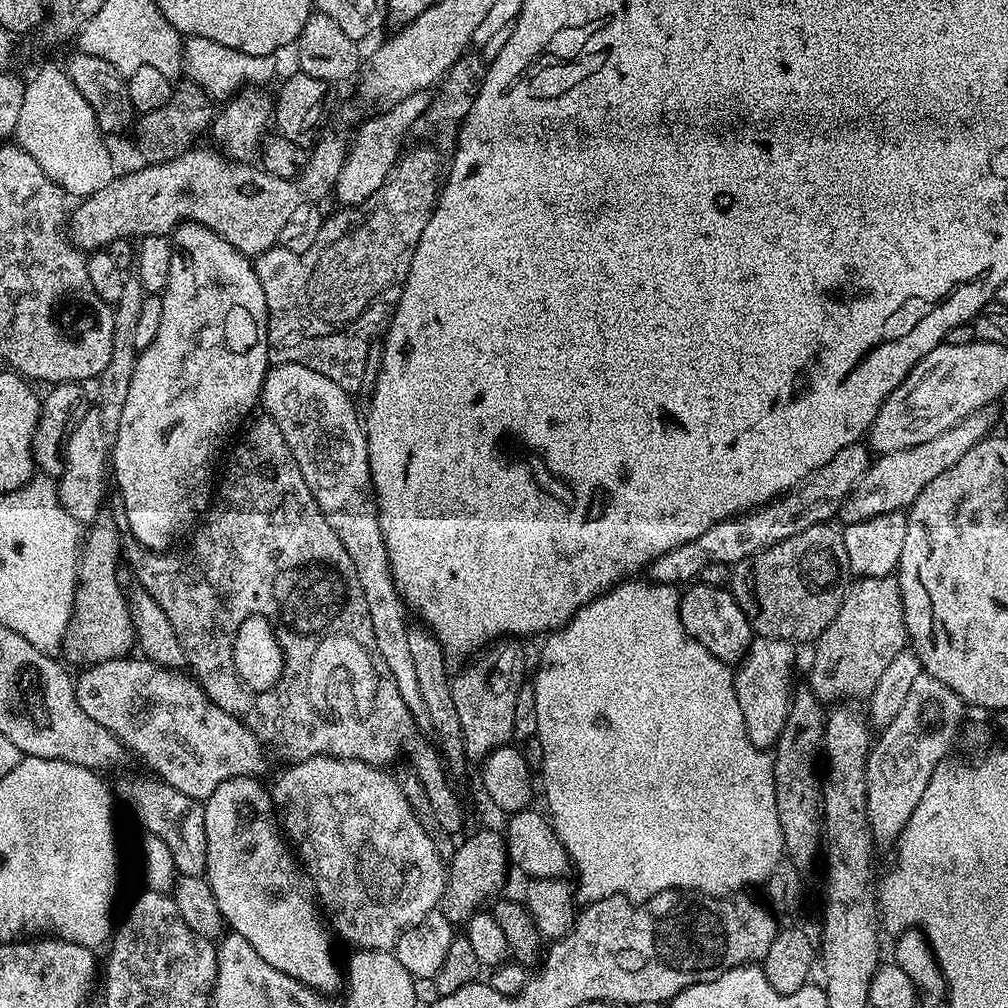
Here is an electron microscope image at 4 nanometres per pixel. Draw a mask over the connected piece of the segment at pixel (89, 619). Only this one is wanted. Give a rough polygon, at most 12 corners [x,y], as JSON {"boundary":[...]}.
{"boundary":[[96,522],[80,549],[62,645],[80,666],[123,659],[136,629],[120,532]]}

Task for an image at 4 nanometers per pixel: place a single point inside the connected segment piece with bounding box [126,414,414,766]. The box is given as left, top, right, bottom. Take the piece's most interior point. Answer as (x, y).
(265, 551)

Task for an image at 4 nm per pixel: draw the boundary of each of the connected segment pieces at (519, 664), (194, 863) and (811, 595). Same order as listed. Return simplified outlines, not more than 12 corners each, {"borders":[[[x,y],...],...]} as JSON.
{"borders":[[[513,637],[452,680],[467,761],[513,739],[526,654]],[[117,775],[181,876],[208,871],[204,805],[155,775]],[[810,526],[731,569],[756,636],[815,642],[853,579]]]}

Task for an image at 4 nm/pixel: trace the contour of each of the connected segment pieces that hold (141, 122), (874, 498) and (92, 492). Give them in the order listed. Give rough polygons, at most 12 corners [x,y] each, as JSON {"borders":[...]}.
{"borders":[[[191,82],[135,121],[141,161],[187,152],[214,120],[214,100]],[[989,406],[938,438],[877,455],[844,499],[849,525],[904,512],[993,431]],[[99,411],[72,427],[58,478],[62,506],[91,525],[110,488]]]}

